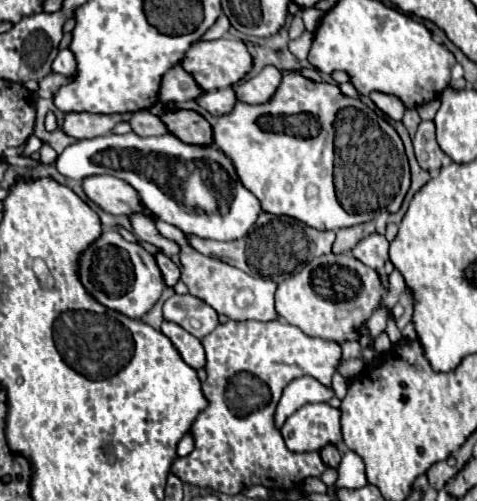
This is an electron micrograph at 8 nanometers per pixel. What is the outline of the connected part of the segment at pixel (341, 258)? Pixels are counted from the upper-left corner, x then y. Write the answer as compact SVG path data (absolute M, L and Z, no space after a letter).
M329 253L313 259L291 279L279 283L275 309L281 319L299 327L303 333L341 343L345 339L357 339L355 327L371 317L381 299L383 287L375 269L363 265L349 253Z

